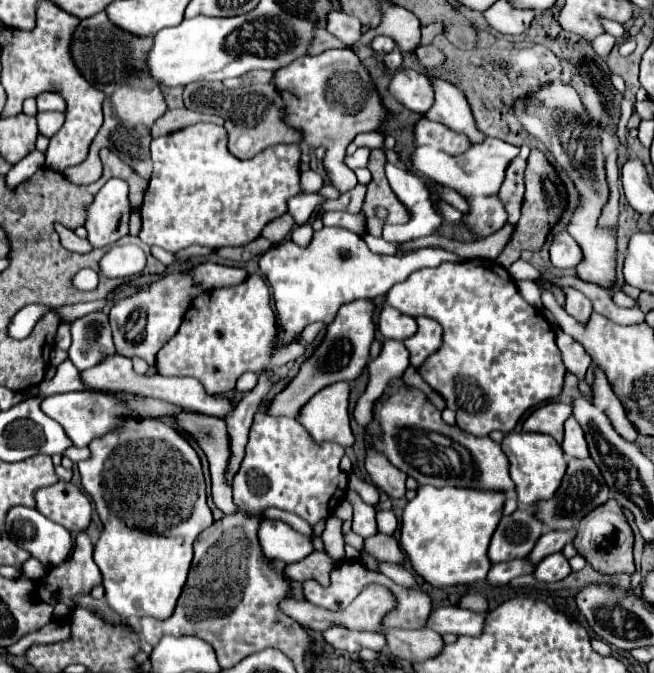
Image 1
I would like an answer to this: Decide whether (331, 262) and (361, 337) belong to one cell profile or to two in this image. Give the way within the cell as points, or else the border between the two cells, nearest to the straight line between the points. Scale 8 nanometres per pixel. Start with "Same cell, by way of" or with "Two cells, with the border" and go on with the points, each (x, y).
Two cells, with the border (326, 326), (329, 326), (334, 321), (338, 310), (343, 305), (351, 304), (351, 301), (372, 300)

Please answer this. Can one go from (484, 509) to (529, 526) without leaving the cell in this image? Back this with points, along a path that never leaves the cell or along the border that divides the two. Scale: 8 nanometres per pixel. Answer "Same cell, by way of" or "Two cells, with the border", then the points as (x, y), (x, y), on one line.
Two cells, with the border (492, 564), (488, 556), (488, 548), (502, 516)

